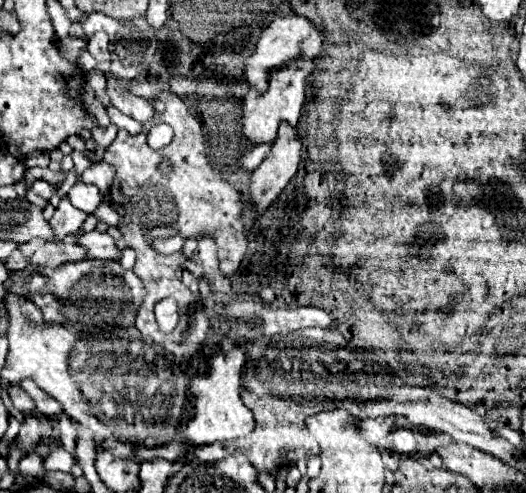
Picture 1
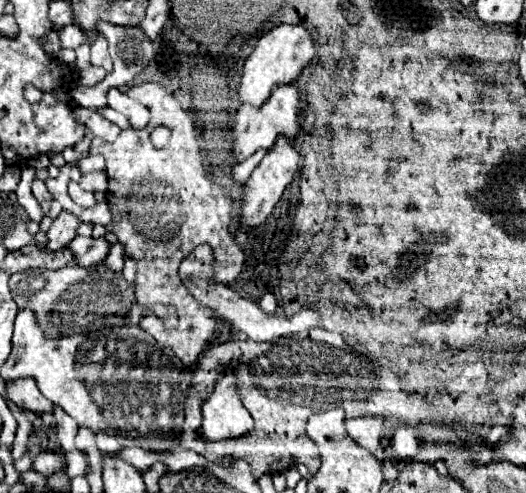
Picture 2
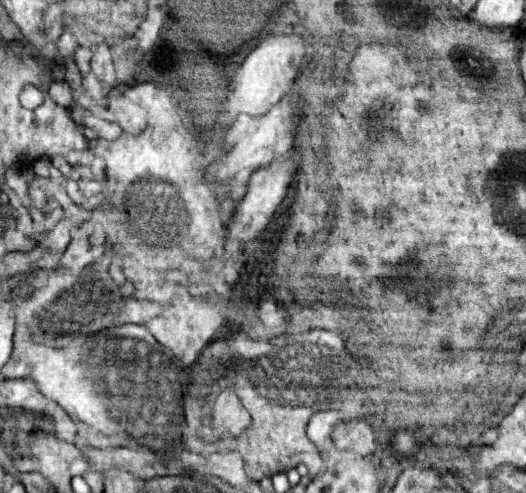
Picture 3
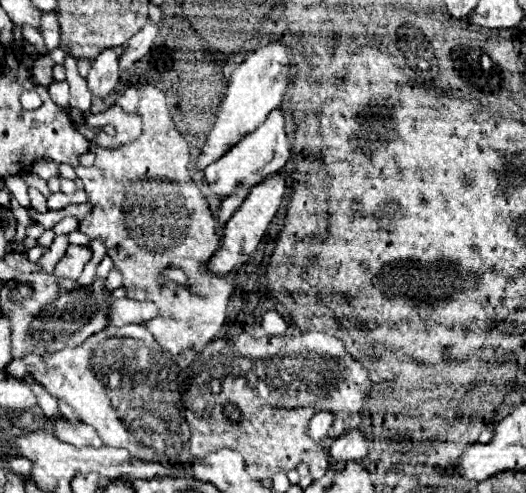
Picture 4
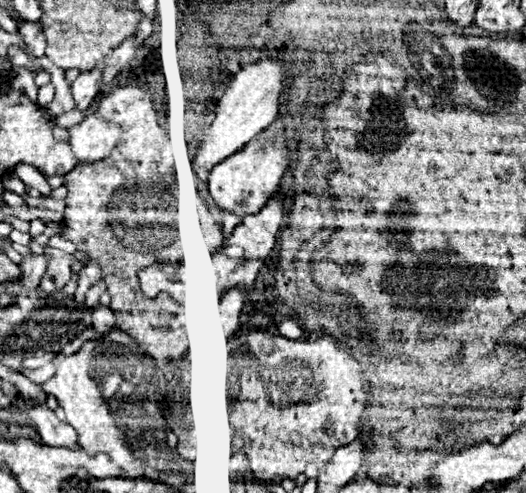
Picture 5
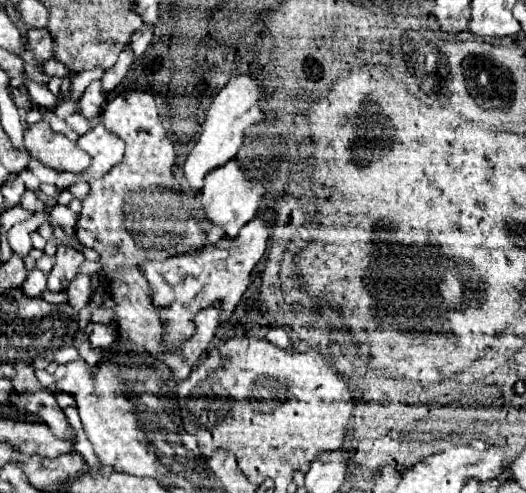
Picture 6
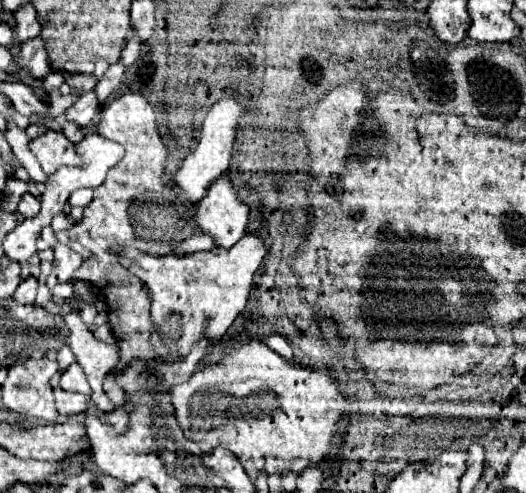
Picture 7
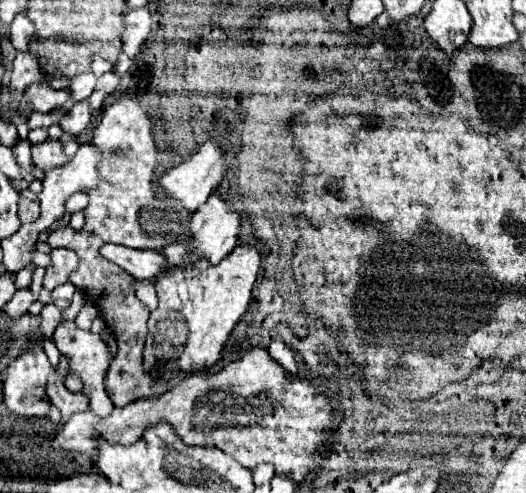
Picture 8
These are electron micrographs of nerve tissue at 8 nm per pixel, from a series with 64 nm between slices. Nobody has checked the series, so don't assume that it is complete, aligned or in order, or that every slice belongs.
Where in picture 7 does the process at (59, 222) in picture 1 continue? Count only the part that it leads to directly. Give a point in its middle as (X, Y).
(26, 294)

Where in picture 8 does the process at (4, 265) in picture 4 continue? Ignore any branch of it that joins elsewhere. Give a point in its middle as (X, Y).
(0, 291)

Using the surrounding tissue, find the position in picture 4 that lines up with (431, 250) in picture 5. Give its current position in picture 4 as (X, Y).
(417, 251)

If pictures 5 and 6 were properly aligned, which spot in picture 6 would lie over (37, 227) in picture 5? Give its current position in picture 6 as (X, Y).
(53, 225)

